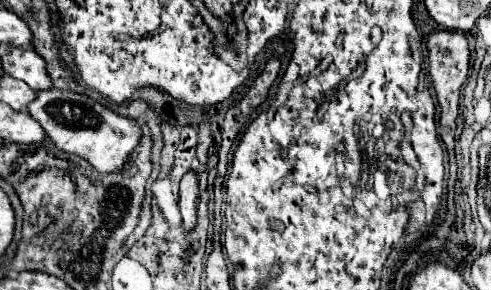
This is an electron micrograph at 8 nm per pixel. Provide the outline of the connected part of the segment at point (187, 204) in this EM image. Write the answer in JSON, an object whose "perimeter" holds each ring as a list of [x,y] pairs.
{"perimeter":[[[189,172],[183,176],[181,190],[179,190],[179,210],[181,210],[185,232],[191,232],[197,224],[197,204],[199,204],[197,174]]]}

